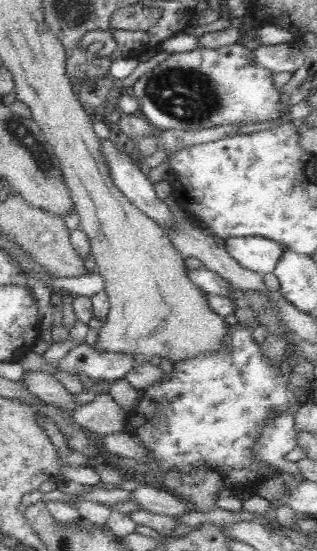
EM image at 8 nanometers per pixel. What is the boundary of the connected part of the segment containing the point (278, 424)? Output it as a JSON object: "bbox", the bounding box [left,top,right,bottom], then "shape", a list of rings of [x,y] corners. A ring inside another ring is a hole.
{"bbox":[253,406,299,474],"shape":[[[294,406],[287,412],[273,418],[257,438],[253,446],[253,456],[259,457],[265,464],[273,465],[281,474],[299,474],[296,462],[288,461],[285,454],[289,454],[297,446],[297,431],[294,427]],[[295,470],[295,472],[293,472]]]}

